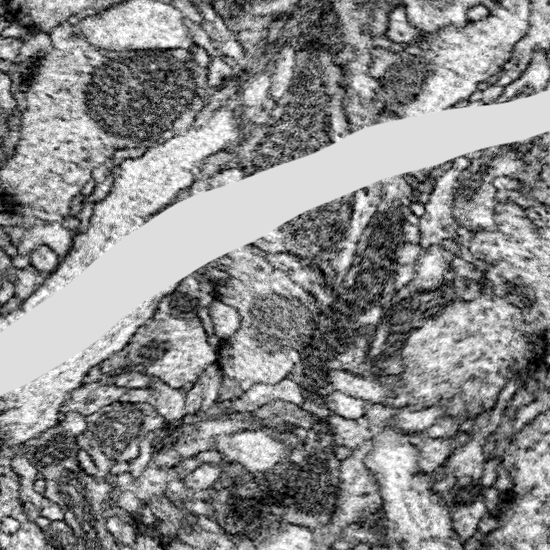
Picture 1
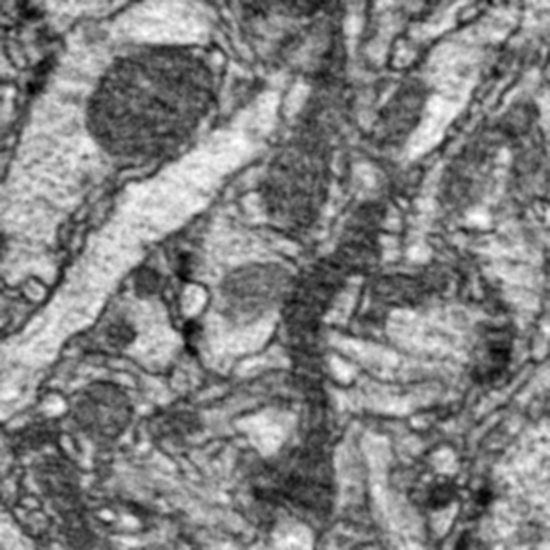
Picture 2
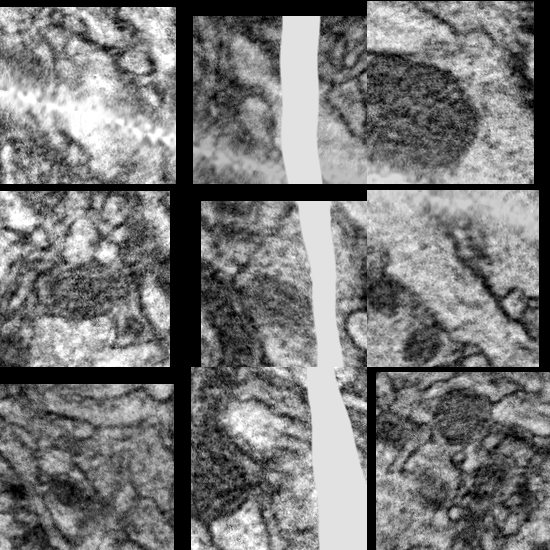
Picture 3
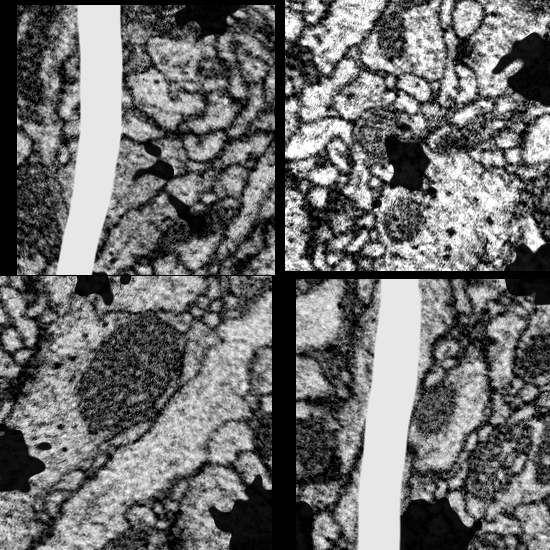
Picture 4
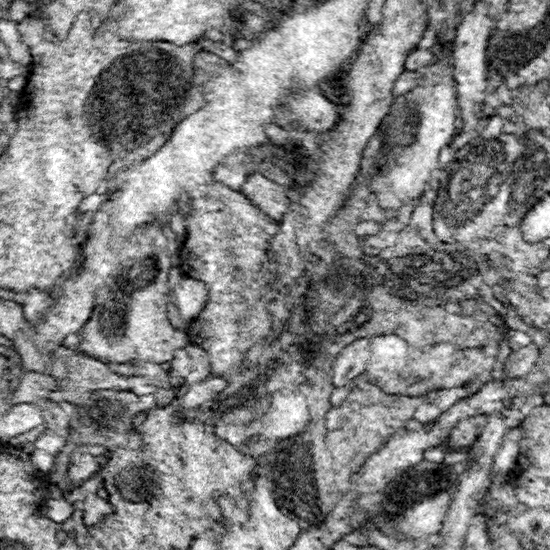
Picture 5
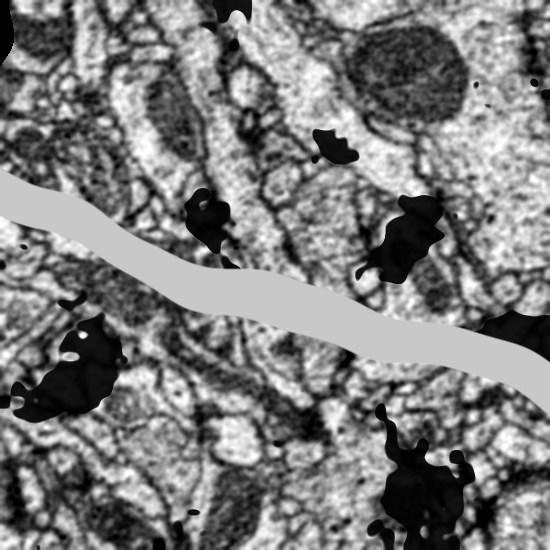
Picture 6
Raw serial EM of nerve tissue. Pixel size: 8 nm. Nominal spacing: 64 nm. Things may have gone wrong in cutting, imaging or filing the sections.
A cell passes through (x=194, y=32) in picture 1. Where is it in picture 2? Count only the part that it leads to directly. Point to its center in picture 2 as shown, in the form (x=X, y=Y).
(x=222, y=41)

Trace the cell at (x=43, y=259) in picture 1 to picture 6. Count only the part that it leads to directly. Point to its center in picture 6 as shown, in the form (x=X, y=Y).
(x=506, y=291)

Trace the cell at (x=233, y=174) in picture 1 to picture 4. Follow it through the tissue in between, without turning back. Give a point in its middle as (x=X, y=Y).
(x=252, y=468)

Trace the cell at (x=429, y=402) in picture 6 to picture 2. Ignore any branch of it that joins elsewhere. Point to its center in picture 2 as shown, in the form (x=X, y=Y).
(x=71, y=375)

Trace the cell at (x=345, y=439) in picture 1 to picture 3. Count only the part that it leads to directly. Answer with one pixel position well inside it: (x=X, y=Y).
(x=129, y=410)

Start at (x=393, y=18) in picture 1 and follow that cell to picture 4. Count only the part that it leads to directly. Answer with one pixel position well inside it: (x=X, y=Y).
(x=447, y=348)

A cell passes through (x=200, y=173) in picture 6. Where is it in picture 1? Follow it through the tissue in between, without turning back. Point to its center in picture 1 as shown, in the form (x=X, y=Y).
(x=411, y=233)

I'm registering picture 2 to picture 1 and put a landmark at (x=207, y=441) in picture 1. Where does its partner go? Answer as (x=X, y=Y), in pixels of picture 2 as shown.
(x=212, y=429)

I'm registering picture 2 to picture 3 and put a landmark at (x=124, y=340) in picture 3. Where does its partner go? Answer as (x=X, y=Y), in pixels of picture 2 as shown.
(x=376, y=331)

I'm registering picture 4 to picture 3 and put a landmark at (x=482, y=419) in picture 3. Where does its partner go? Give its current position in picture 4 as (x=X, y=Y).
(x=356, y=140)

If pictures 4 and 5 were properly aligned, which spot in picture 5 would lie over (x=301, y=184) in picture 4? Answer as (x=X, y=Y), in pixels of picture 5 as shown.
(x=21, y=454)

